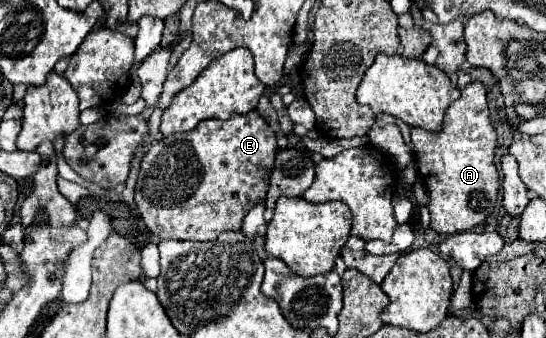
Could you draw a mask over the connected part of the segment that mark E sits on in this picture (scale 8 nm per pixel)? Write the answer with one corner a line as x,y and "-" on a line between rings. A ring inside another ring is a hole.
258,111
226,121
206,119
190,133
152,143
142,157
134,193
144,225
160,239
182,241
214,241
224,231
240,231
246,213
266,197
266,171
274,165
276,147
276,135
-
194,177
200,179
196,191

